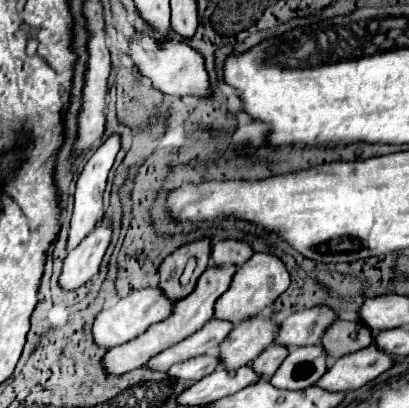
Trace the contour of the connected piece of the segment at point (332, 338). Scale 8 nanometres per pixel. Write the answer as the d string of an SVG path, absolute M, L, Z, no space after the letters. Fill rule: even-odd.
M335 320L323 334L321 346L327 356L341 358L373 344L373 334L361 322Z

